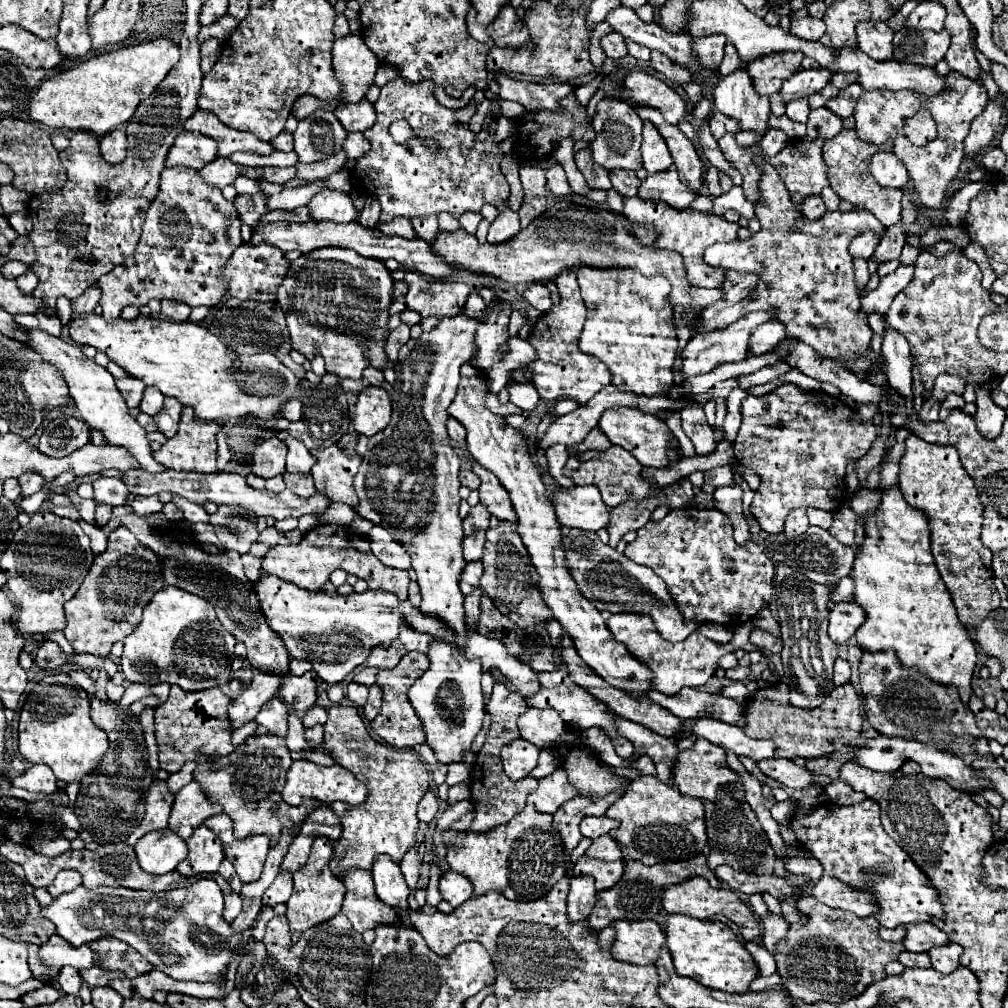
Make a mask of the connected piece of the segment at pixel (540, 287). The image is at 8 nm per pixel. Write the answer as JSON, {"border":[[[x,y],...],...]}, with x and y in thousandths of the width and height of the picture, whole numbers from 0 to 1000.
{"border":[[[533,281],[533,283],[527,283],[519,289],[519,295],[529,303],[533,305],[537,311],[541,311],[541,307],[545,307],[549,301],[547,301],[547,291],[545,287],[539,283],[539,281]]]}

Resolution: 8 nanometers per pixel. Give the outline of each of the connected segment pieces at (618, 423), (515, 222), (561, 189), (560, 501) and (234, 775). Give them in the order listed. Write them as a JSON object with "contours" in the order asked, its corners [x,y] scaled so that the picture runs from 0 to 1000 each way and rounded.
{"contours":[[[[608,404],[608,406],[600,408],[594,416],[594,426],[602,432],[602,436],[608,441],[616,441],[624,449],[628,449],[630,455],[636,457],[636,461],[652,463],[652,465],[656,465],[658,461],[664,459],[662,457],[662,441],[672,438],[668,434],[668,430],[664,428],[664,424],[660,422],[660,418],[656,418],[654,414],[650,414],[646,410],[638,410],[630,404]]],[[[499,207],[493,217],[487,221],[485,225],[485,233],[483,239],[485,241],[497,241],[497,239],[505,239],[505,235],[509,235],[509,231],[513,231],[515,225],[515,213],[507,207]]],[[[549,162],[547,166],[543,166],[543,186],[545,186],[547,191],[553,193],[553,195],[559,195],[559,193],[566,191],[557,162]]],[[[568,483],[568,485],[557,485],[553,487],[547,497],[551,499],[551,505],[553,505],[553,515],[557,521],[563,521],[563,523],[572,523],[572,525],[580,525],[580,527],[592,527],[596,523],[602,523],[604,521],[604,505],[598,495],[596,495],[596,489],[592,483]]],[[[261,729],[261,731],[245,731],[245,747],[237,751],[237,757],[229,763],[209,763],[205,757],[197,757],[191,773],[199,779],[201,787],[207,795],[217,797],[221,807],[225,807],[231,814],[231,828],[235,832],[251,830],[251,828],[265,828],[269,832],[269,838],[275,838],[279,832],[281,822],[289,822],[291,818],[299,818],[301,813],[313,805],[316,795],[305,795],[297,801],[283,799],[277,777],[271,775],[271,769],[283,769],[283,765],[289,761],[291,753],[281,733]]]]}

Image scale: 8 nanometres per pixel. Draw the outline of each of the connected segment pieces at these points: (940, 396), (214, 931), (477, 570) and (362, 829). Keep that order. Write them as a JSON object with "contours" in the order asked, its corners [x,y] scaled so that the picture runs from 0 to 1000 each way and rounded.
{"contours":[[[[934,372],[928,376],[928,384],[924,388],[924,396],[928,396],[930,400],[936,398],[941,390],[949,390],[953,392],[957,388],[957,378],[953,378],[951,374],[945,372]]],[[[197,872],[188,880],[170,884],[132,884],[126,880],[76,880],[59,888],[41,908],[57,918],[57,928],[70,938],[82,938],[100,930],[114,930],[136,941],[154,961],[172,971],[188,971],[213,975],[223,979],[225,959],[231,945],[237,949],[253,941],[253,932],[245,934],[239,941],[241,924],[231,926],[229,916],[221,914],[221,888],[211,872]]],[[[477,557],[463,559],[463,563],[461,563],[459,568],[457,568],[457,586],[459,586],[461,590],[465,590],[467,586],[475,584],[475,582],[477,582],[477,580],[475,580],[477,570],[479,570],[479,561],[477,561]]],[[[328,699],[324,703],[322,741],[328,751],[346,763],[366,785],[364,795],[354,801],[342,797],[326,799],[340,820],[326,856],[328,864],[340,870],[344,862],[368,862],[372,850],[378,846],[398,856],[402,846],[412,838],[412,828],[416,824],[414,797],[426,783],[424,757],[410,745],[396,745],[368,733],[356,711],[356,703],[350,699]]]]}

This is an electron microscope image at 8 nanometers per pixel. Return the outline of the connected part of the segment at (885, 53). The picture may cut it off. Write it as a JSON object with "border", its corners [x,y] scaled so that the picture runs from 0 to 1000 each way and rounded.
{"border":[[[854,21],[850,23],[852,49],[864,59],[878,61],[886,55],[886,29],[878,21]]]}

